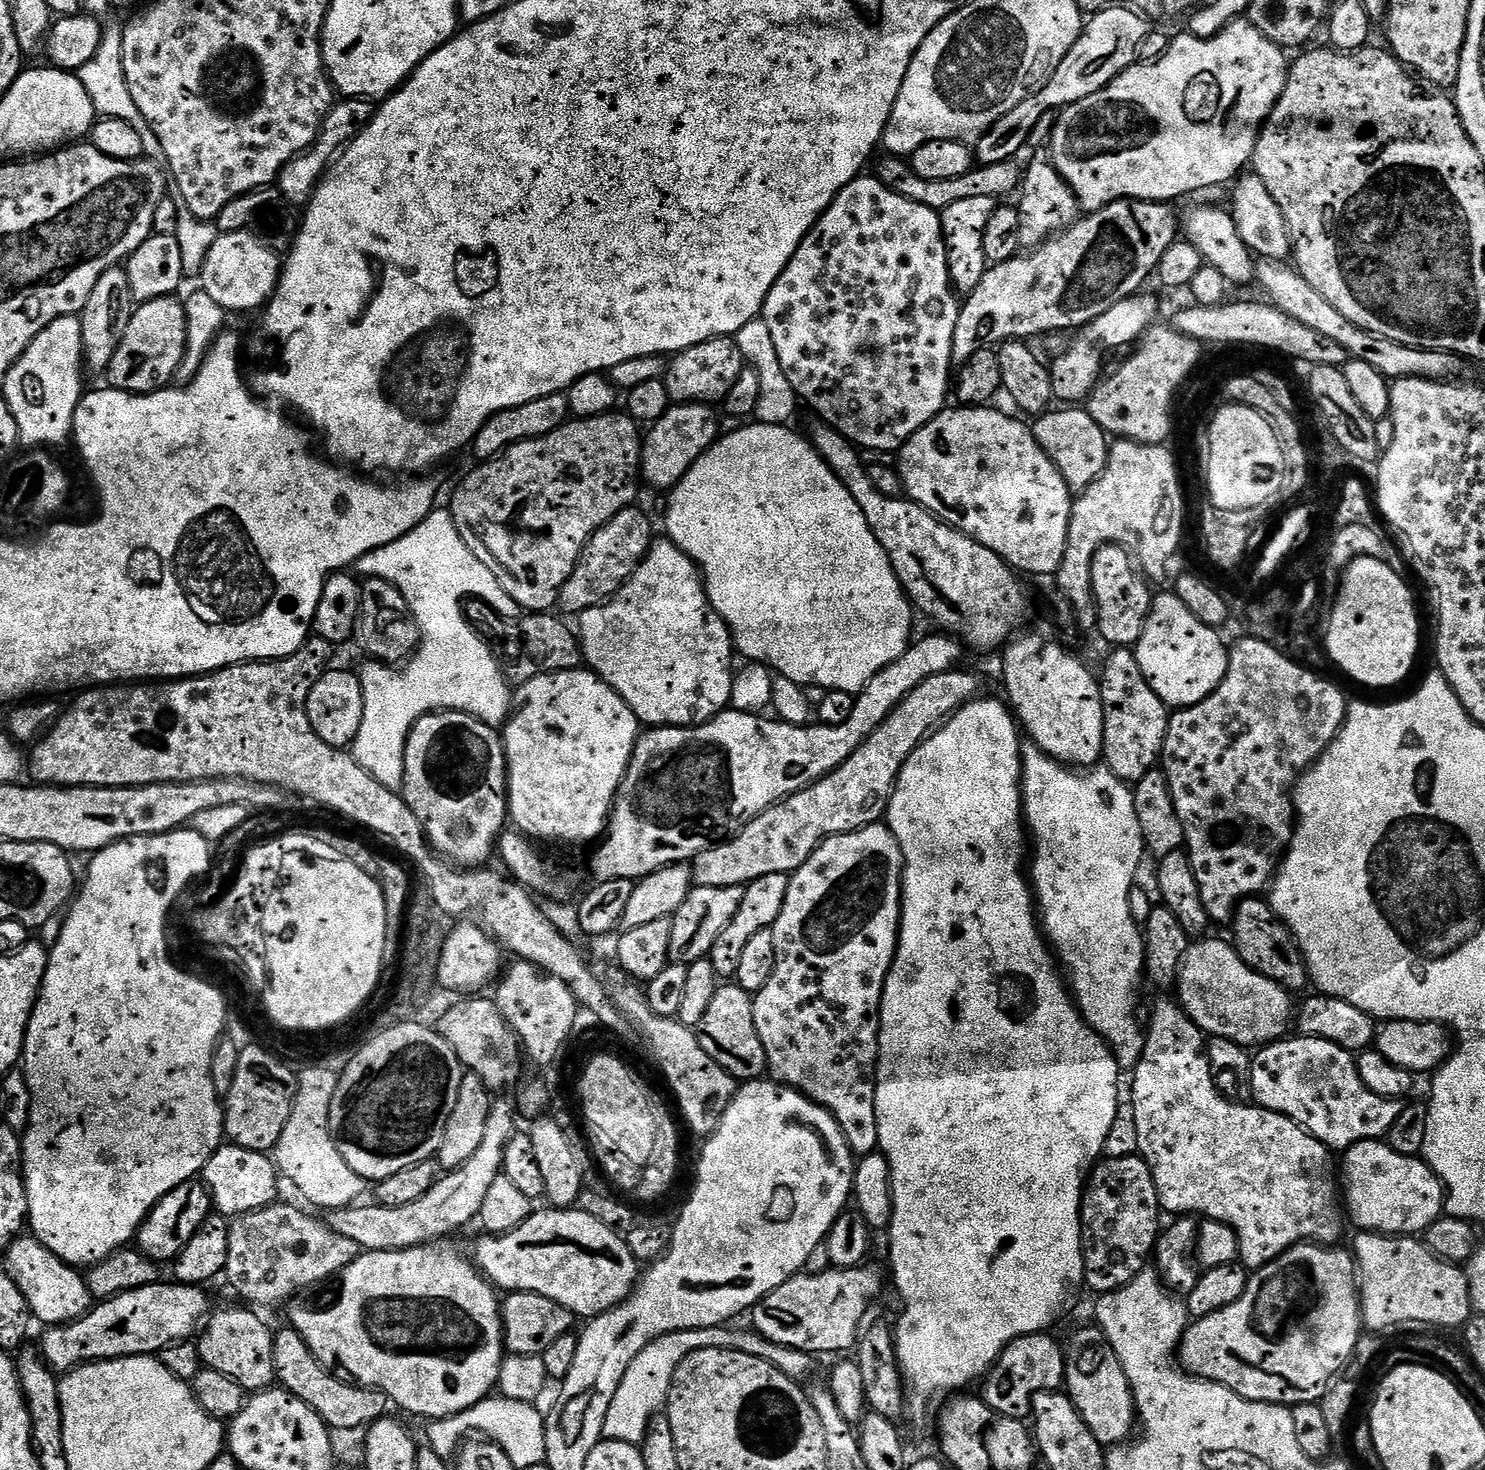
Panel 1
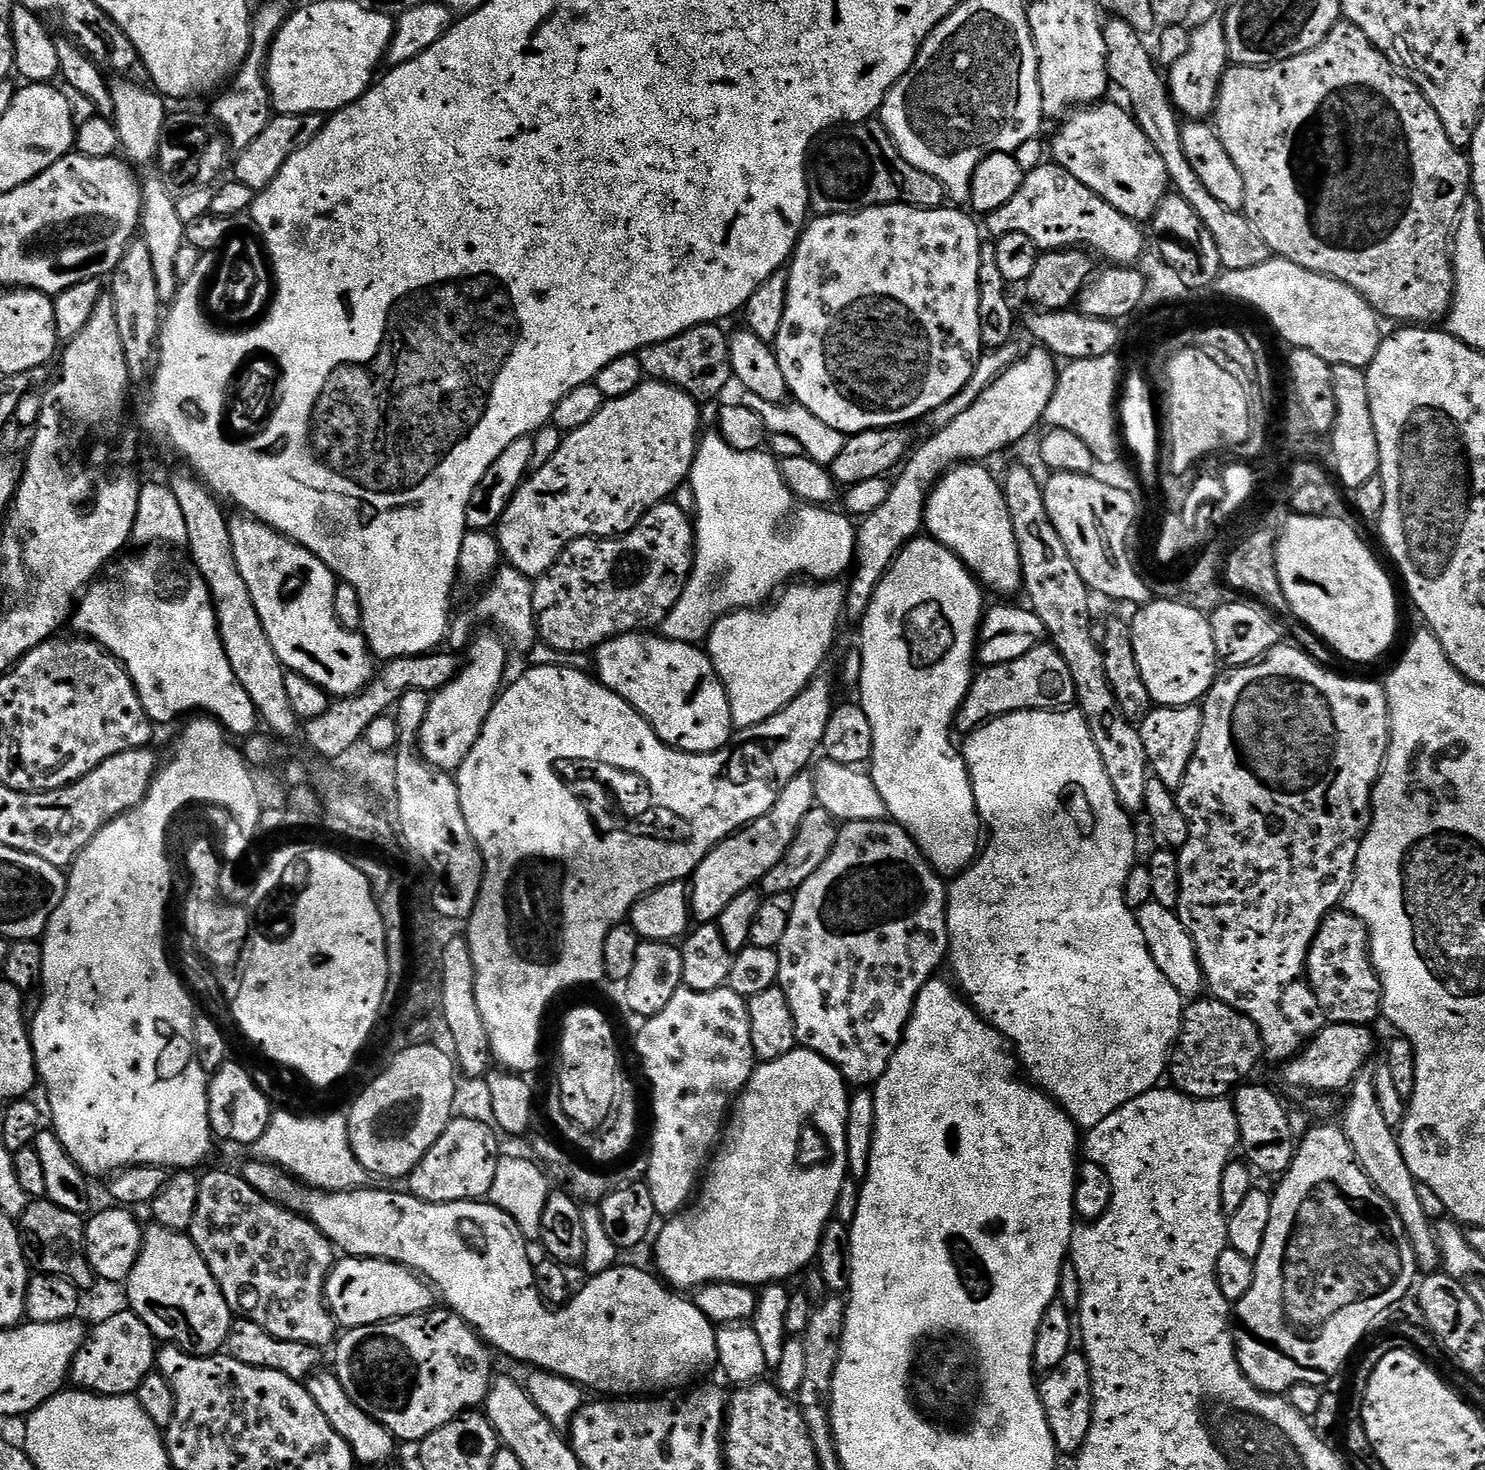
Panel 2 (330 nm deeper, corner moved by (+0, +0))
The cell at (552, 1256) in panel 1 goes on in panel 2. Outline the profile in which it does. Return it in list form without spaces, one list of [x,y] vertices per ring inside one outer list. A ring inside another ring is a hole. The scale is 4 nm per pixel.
[[[349,1256],[337,1259],[332,1266],[332,1273],[324,1287],[324,1301],[332,1311],[341,1329],[347,1330],[358,1326],[374,1326],[387,1320],[397,1320],[413,1316],[419,1312],[429,1311],[433,1307],[434,1289],[419,1272],[413,1272],[404,1264],[395,1264],[392,1260],[376,1260],[372,1256]]]

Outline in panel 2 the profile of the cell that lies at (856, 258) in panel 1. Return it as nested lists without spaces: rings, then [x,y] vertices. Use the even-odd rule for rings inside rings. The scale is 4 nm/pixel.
[[[879,204],[873,208],[863,208],[860,212],[836,212],[833,216],[817,215],[805,227],[800,234],[800,239],[796,242],[796,250],[790,257],[790,263],[787,265],[788,273],[788,293],[786,294],[786,314],[782,314],[782,330],[778,330],[778,338],[774,342],[774,351],[778,358],[778,366],[782,366],[782,374],[786,378],[786,386],[788,387],[791,399],[795,403],[801,404],[806,410],[810,410],[810,414],[814,414],[814,418],[818,418],[822,422],[826,422],[826,426],[830,426],[834,430],[851,434],[854,432],[865,432],[871,428],[895,428],[897,426],[908,426],[911,420],[919,421],[928,415],[929,412],[938,410],[938,406],[942,406],[946,402],[950,402],[950,398],[954,398],[954,394],[958,394],[958,390],[962,390],[962,386],[966,386],[966,382],[970,382],[970,374],[974,374],[977,362],[980,361],[982,355],[982,345],[980,335],[978,334],[978,254],[982,237],[976,229],[976,224],[971,220],[973,217],[967,211],[959,212],[956,208],[945,206],[943,208],[912,208],[908,204]]]

